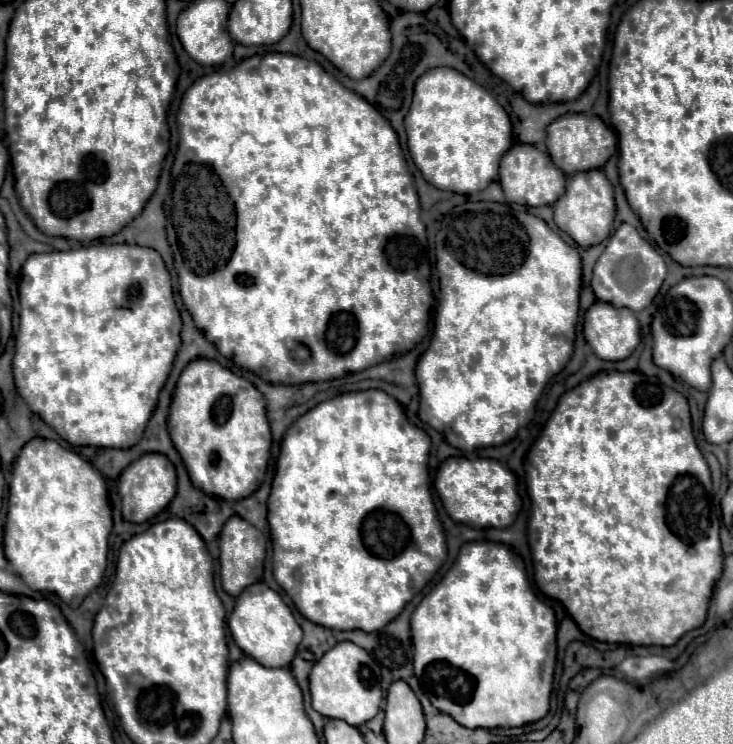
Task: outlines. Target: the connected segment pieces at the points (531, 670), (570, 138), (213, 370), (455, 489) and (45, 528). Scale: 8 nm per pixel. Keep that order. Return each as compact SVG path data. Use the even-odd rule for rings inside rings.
M468 542L460 548L460 554L448 574L436 584L418 604L412 614L412 644L414 644L414 672L422 684L424 694L430 698L432 706L440 712L450 714L458 724L466 728L516 728L528 722L542 720L550 710L550 694L552 694L552 680L554 680L554 666L556 666L556 616L554 610L544 604L534 590L524 572L522 558L512 552L510 546L498 542Z
M566 114L554 120L548 126L548 138L546 138L548 154L552 162L566 174L574 174L580 170L592 170L602 168L608 158L616 152L618 138L616 134L598 118L588 114Z
M208 358L192 360L178 378L168 416L168 430L176 450L180 452L188 468L194 488L224 500L242 500L260 488L260 484L256 482L264 480L266 476L272 436L266 418L266 400L256 390L256 386L246 378L236 376L228 368L220 366L216 360Z
M454 456L442 462L434 488L442 498L442 504L452 520L464 522L476 528L506 528L514 522L522 500L516 490L516 476L512 470L492 458L464 458Z
M32 438L18 454L10 482L4 554L12 570L32 590L54 592L78 608L78 598L102 582L110 530L112 510L102 474L56 440Z

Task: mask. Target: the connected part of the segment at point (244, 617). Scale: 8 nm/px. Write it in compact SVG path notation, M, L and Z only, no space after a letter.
M256 582L244 590L244 594L238 596L236 608L228 618L228 628L232 632L232 638L236 646L256 658L262 666L268 668L286 668L290 666L298 644L302 642L302 628L296 624L292 610L284 604L278 592L268 588L264 582Z

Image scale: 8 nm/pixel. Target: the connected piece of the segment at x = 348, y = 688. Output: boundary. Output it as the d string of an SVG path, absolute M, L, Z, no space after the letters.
M338 642L314 664L310 674L310 694L312 708L322 716L340 718L352 726L360 726L380 712L380 666L364 648L356 646L354 642Z

